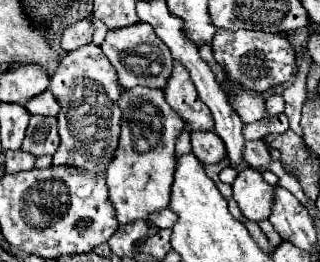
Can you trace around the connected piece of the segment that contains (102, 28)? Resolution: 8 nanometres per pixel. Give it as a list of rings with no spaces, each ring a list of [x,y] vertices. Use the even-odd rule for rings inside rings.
[[[90,16],[90,20],[92,20],[92,24],[94,24],[94,36],[92,36],[92,42],[96,44],[96,46],[100,46],[102,44],[102,40],[104,40],[104,36],[106,36],[106,32],[108,32],[108,28],[106,28],[106,24],[102,24],[98,18],[94,18],[94,16]]]

